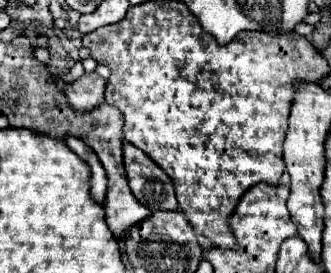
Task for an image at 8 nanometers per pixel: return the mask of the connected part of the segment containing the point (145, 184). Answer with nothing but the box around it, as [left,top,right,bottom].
[123,144,177,210]

